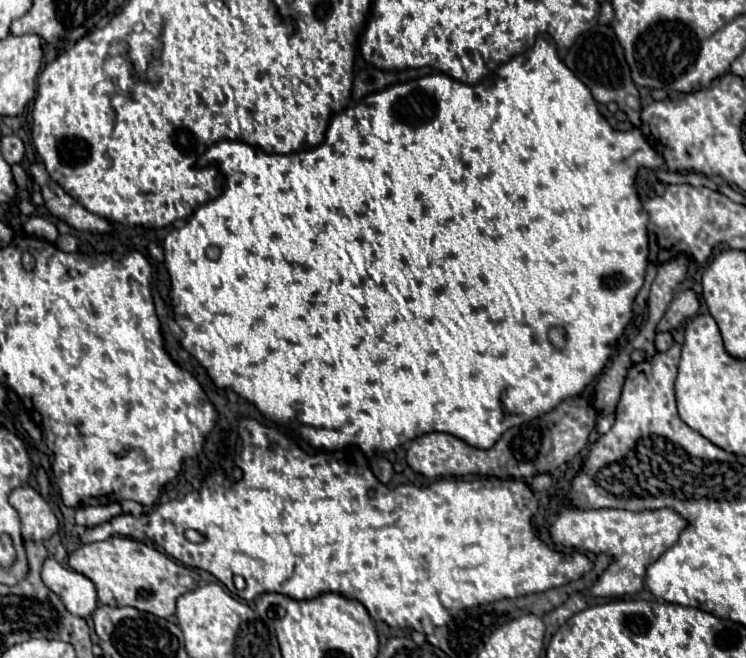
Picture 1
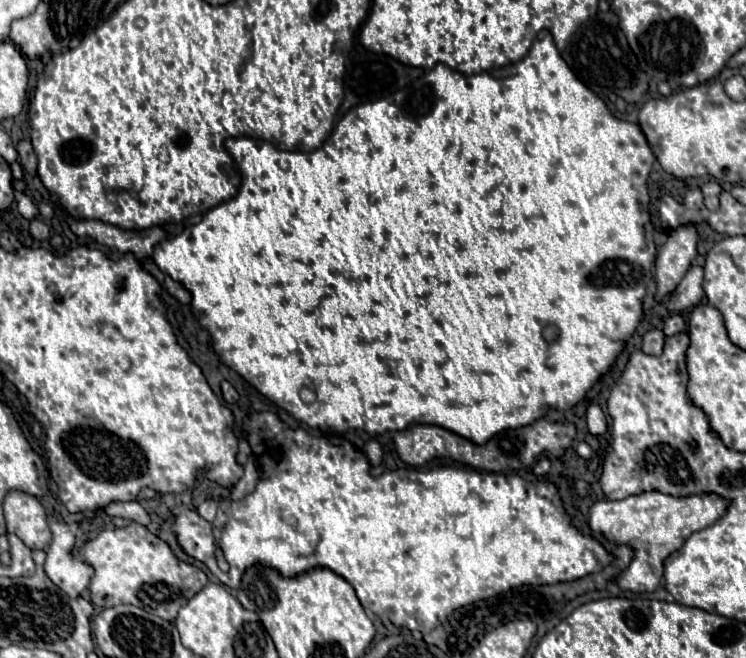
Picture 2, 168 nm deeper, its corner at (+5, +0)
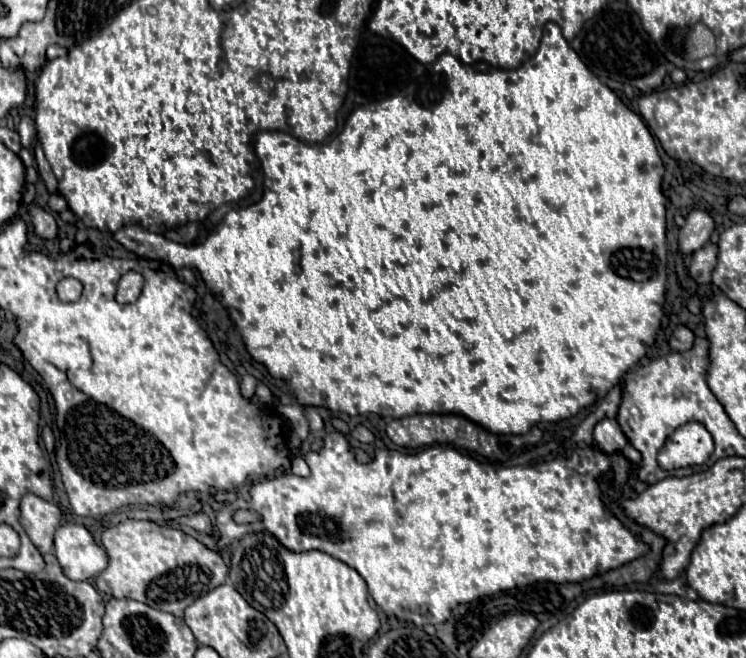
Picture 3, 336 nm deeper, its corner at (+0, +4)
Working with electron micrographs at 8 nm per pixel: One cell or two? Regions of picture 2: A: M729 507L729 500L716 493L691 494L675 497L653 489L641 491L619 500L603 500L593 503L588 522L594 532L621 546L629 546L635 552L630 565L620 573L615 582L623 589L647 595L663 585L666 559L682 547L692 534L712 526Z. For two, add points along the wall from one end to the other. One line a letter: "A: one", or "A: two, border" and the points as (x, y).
A: one

